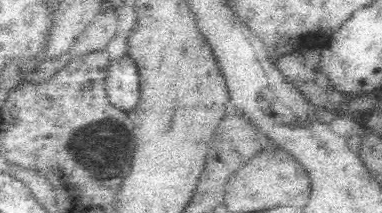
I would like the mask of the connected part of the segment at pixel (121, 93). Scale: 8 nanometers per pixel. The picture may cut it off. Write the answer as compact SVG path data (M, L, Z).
M125 52L119 59L111 60L109 75L105 79L109 101L121 109L131 109L139 101L139 69L131 57L131 53Z

